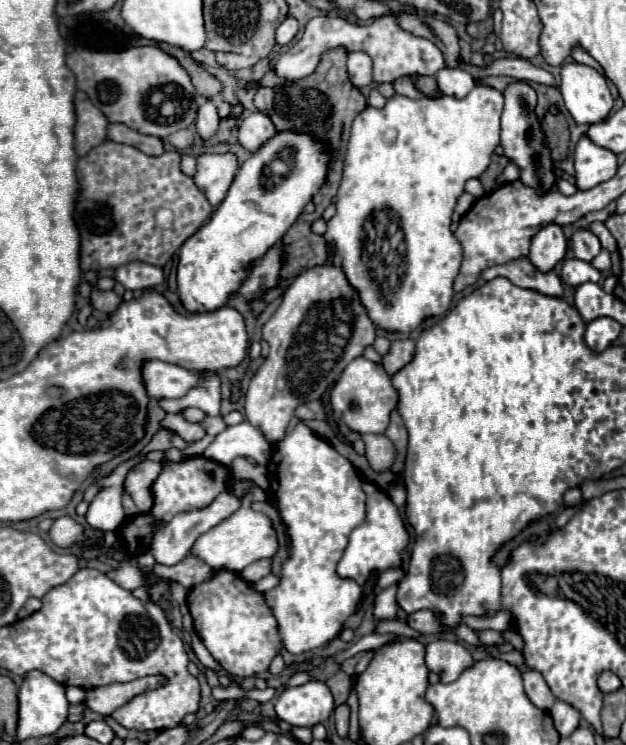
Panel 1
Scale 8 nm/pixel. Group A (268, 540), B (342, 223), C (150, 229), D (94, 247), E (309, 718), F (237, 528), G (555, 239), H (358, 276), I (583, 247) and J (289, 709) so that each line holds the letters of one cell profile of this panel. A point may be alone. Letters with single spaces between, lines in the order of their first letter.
A F
B H
C D
E J
G
I

